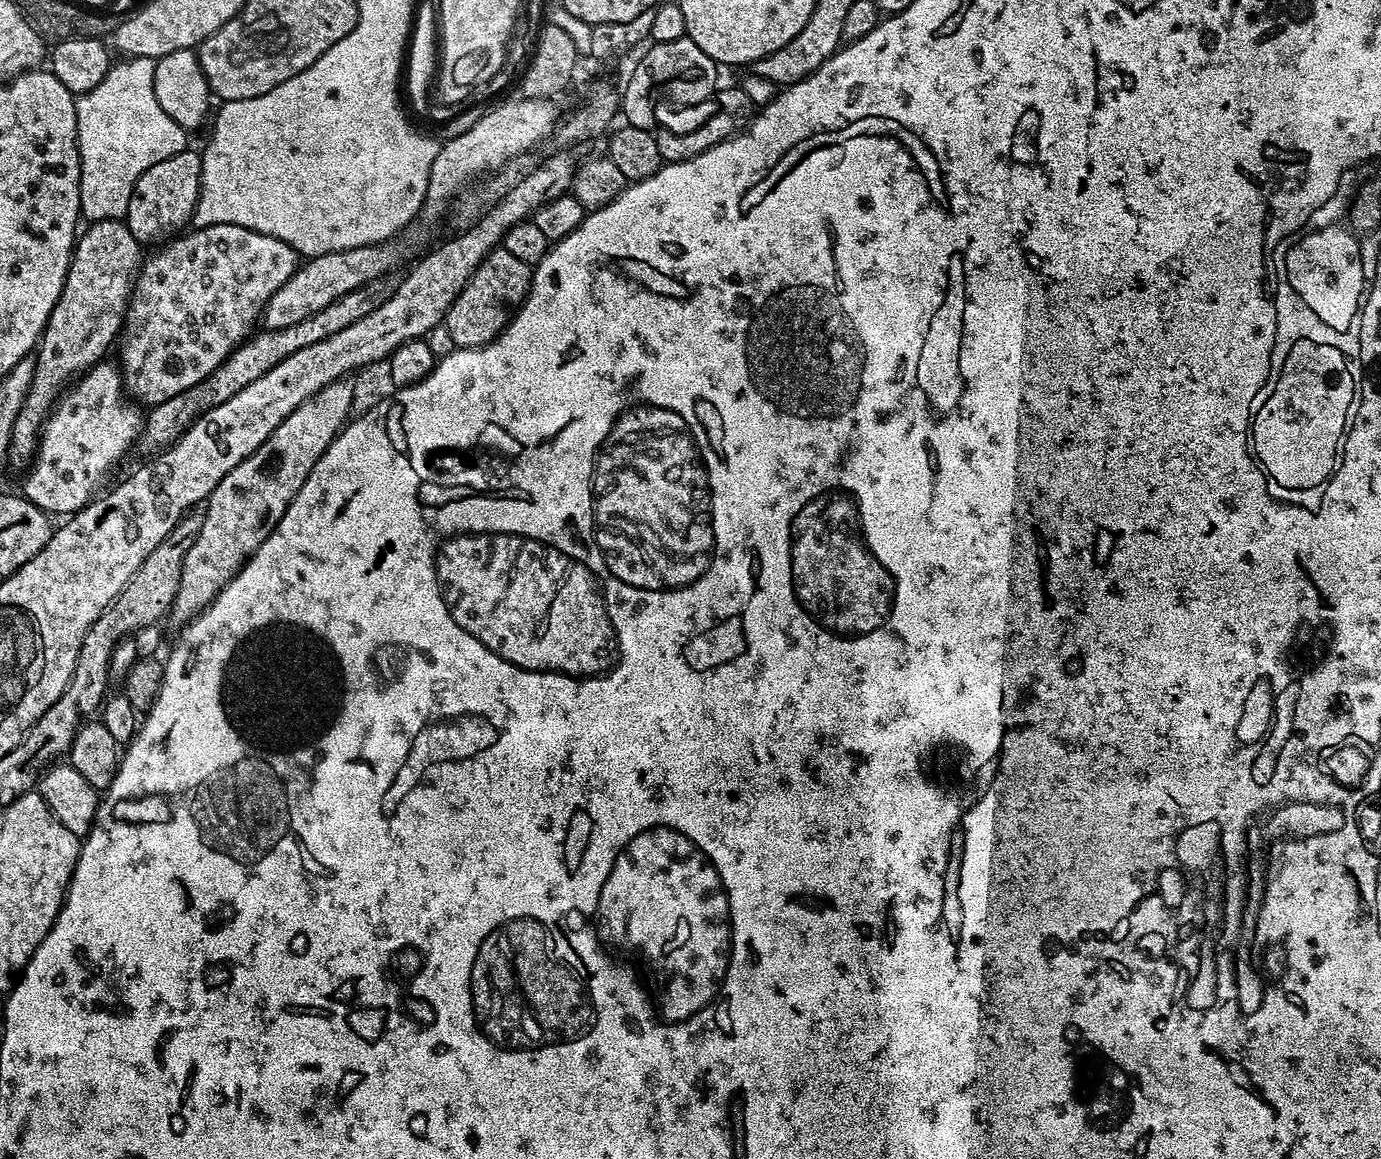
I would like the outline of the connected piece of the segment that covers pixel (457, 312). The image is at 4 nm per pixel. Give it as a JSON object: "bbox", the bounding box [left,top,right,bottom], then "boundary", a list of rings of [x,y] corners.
{"bbox":[446,246,533,348],"boundary":[[[497,246],[474,270],[466,282],[462,294],[454,298],[446,317],[450,338],[461,348],[478,348],[489,344],[505,327],[510,319],[510,309],[520,305],[532,285],[533,265],[514,258],[503,246]]]}

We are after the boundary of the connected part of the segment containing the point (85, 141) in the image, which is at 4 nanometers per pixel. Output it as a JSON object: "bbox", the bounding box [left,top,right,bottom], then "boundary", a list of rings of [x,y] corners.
{"bbox":[76,56,190,221],"boundary":[[[133,56],[124,58],[121,64],[113,63],[108,69],[106,78],[102,78],[102,82],[98,82],[98,86],[94,86],[88,92],[79,93],[76,96],[76,121],[78,122],[78,130],[76,137],[78,138],[78,150],[80,151],[80,215],[85,221],[93,220],[124,220],[127,214],[127,207],[130,206],[130,198],[134,192],[134,186],[142,176],[150,168],[158,162],[163,162],[166,158],[171,158],[174,154],[187,149],[190,142],[189,133],[184,130],[178,122],[170,118],[165,110],[162,110],[158,104],[158,99],[155,98],[154,92],[154,74],[157,61],[152,60],[148,56]]]}

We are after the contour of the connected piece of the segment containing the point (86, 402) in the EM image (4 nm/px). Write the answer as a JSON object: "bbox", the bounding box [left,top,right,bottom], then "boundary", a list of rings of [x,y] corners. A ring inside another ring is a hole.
{"bbox":[22,363,145,514],"boundary":[[[108,363],[94,365],[75,383],[65,388],[60,399],[56,401],[55,408],[44,421],[36,454],[30,461],[27,469],[29,472],[24,476],[22,495],[47,514],[71,514],[85,508],[97,495],[96,487],[111,474],[112,467],[131,450],[135,440],[137,443],[141,439],[145,413],[131,399],[126,398],[124,378],[119,367],[115,363]]]}

